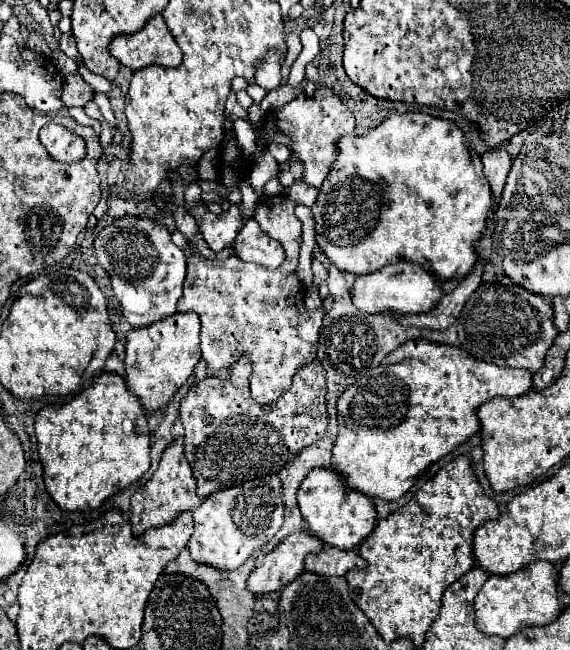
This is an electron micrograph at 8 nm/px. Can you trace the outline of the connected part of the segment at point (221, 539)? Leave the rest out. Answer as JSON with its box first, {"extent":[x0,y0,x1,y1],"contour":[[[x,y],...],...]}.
{"extent":[188,476,284,570],"contour":[[[262,476],[260,480],[238,484],[236,488],[224,488],[224,492],[208,496],[208,500],[192,510],[192,516],[194,534],[188,542],[192,558],[220,570],[236,570],[272,538],[272,530],[282,528],[284,500],[280,476]]]}

